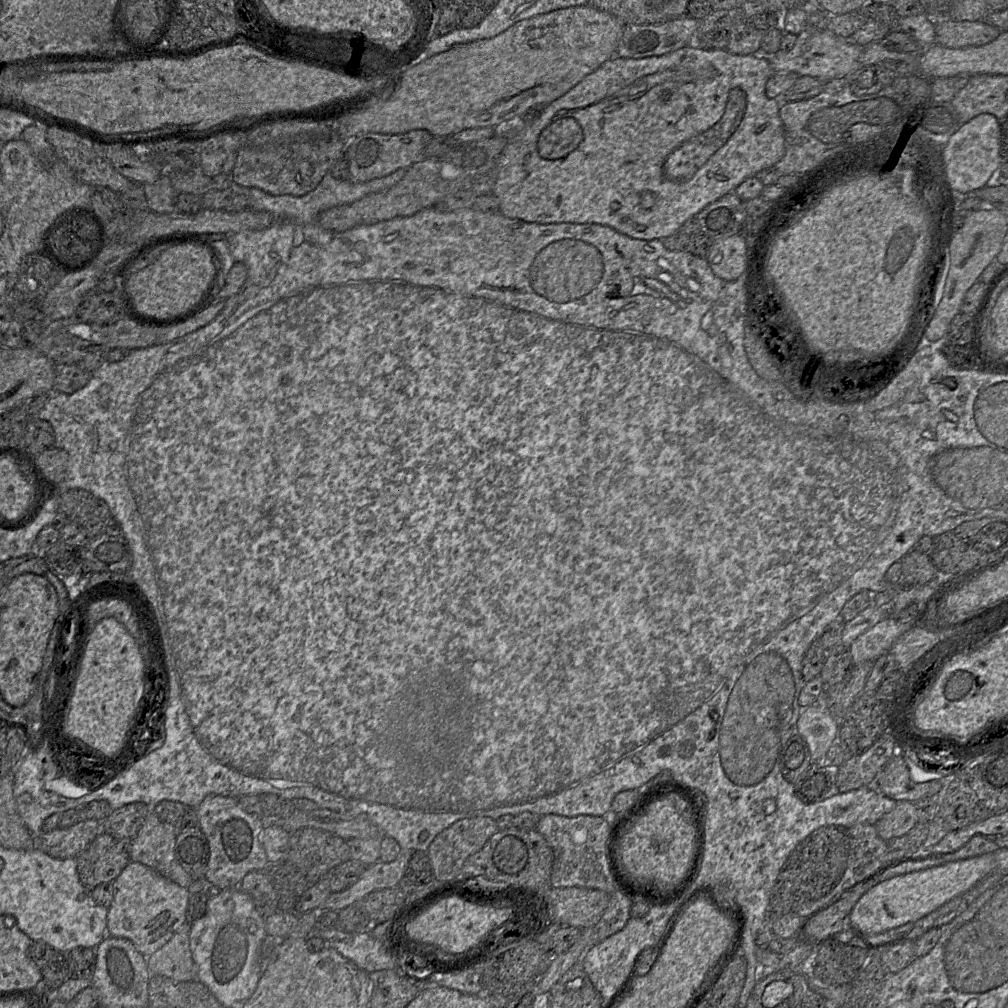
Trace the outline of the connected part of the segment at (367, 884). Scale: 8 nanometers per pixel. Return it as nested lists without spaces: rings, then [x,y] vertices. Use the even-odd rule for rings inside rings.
[[[401,850],[394,861],[378,861],[368,866],[355,884],[341,892],[331,893],[319,908],[340,911],[374,891],[400,886],[405,880],[405,872],[413,852],[416,851]]]

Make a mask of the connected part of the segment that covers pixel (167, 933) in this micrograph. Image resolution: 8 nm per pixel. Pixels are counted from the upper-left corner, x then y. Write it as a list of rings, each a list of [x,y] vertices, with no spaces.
[[[130,861],[113,881],[114,897],[108,907],[108,936],[131,941],[145,957],[150,956],[178,931],[188,928],[186,911],[190,897],[187,888],[165,878],[152,868]]]

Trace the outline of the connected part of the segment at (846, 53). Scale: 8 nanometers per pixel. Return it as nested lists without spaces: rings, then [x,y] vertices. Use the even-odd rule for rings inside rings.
[[[807,28],[798,34],[794,46],[788,51],[778,51],[769,57],[775,73],[795,73],[829,81],[850,76],[860,69],[860,46],[846,42],[827,28]]]

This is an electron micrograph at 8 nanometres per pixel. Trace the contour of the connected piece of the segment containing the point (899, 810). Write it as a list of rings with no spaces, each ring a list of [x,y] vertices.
[[[897,801],[893,810],[883,815],[874,826],[879,837],[888,841],[906,835],[917,823],[916,805],[909,801]]]

